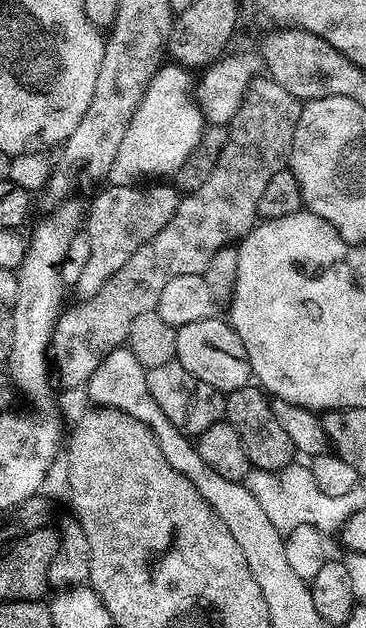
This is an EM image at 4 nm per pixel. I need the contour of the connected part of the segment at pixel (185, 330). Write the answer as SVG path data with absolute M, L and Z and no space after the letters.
M223 316L210 319L198 319L195 323L186 323L176 329L176 356L194 379L202 383L210 383L222 394L233 393L238 387L249 384L253 380L250 359L246 355L246 347L242 347L242 339L232 329Z

